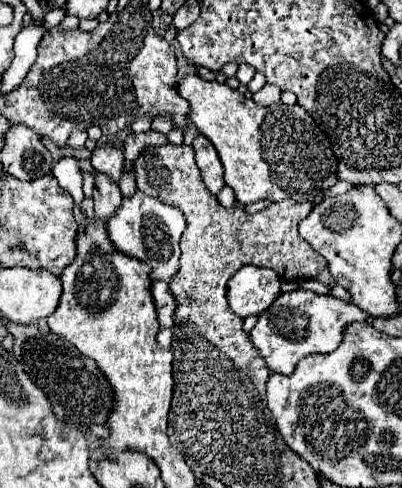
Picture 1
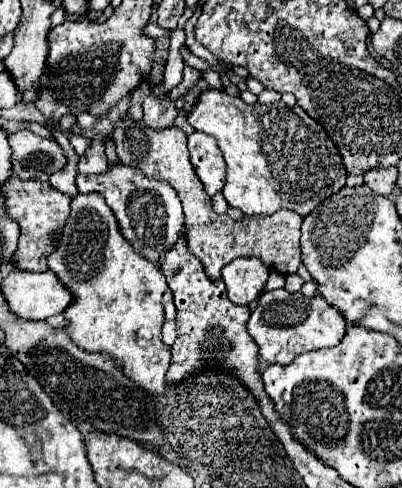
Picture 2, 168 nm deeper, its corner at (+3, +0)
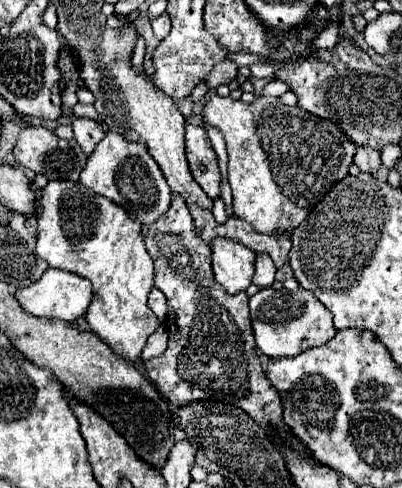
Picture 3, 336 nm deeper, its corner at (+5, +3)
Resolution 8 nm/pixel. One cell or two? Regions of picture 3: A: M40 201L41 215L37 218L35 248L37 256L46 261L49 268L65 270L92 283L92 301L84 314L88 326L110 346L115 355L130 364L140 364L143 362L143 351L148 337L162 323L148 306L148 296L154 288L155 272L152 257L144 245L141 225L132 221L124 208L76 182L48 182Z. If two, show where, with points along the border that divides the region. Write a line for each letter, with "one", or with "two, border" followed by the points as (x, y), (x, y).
A: one

